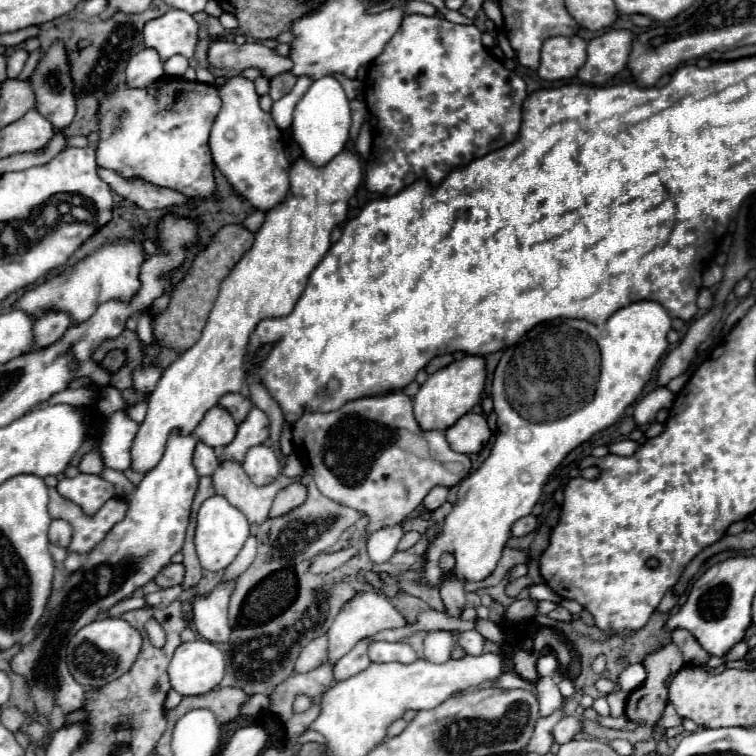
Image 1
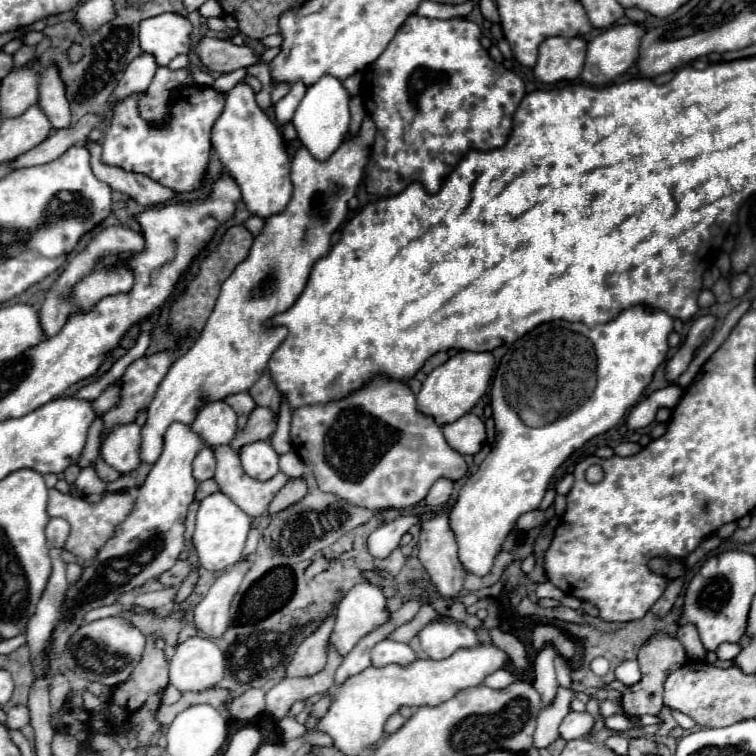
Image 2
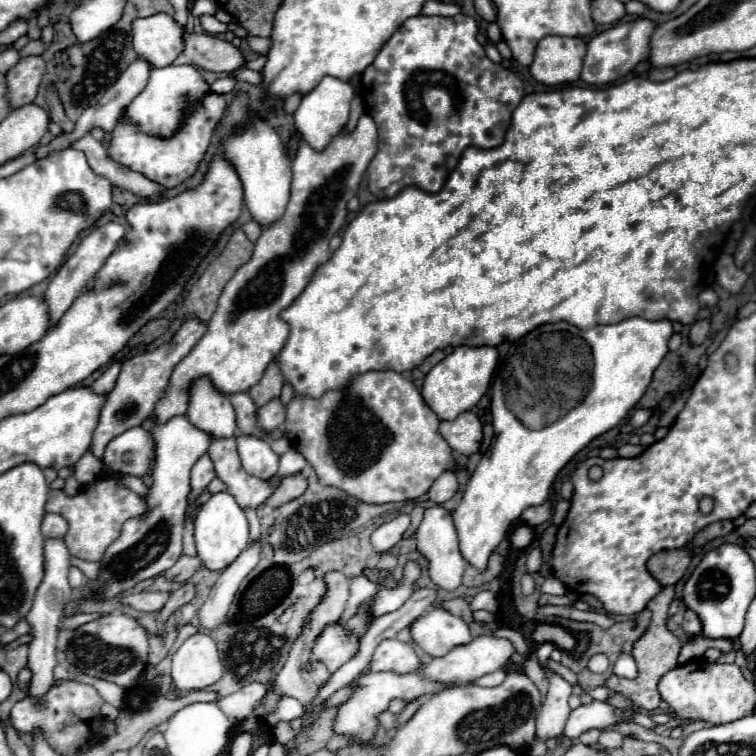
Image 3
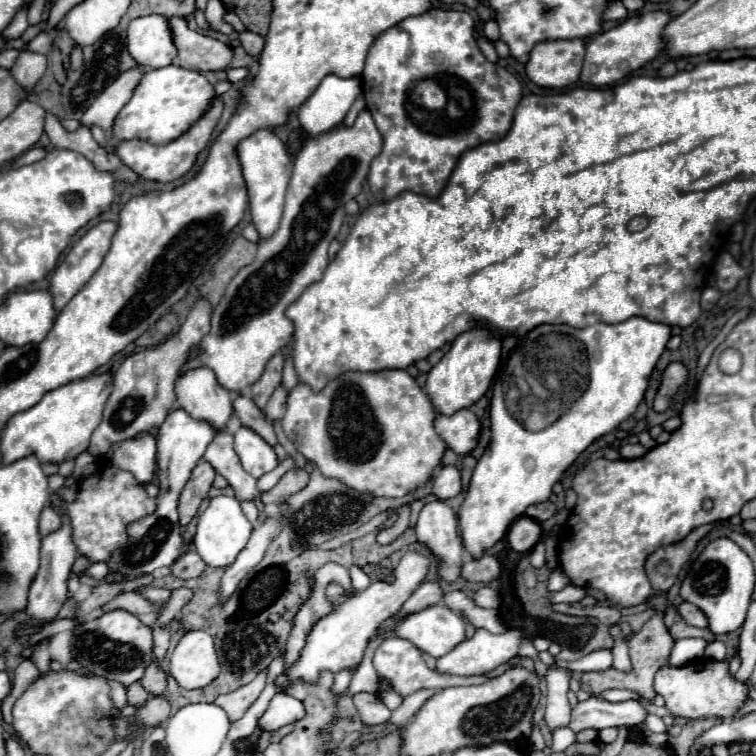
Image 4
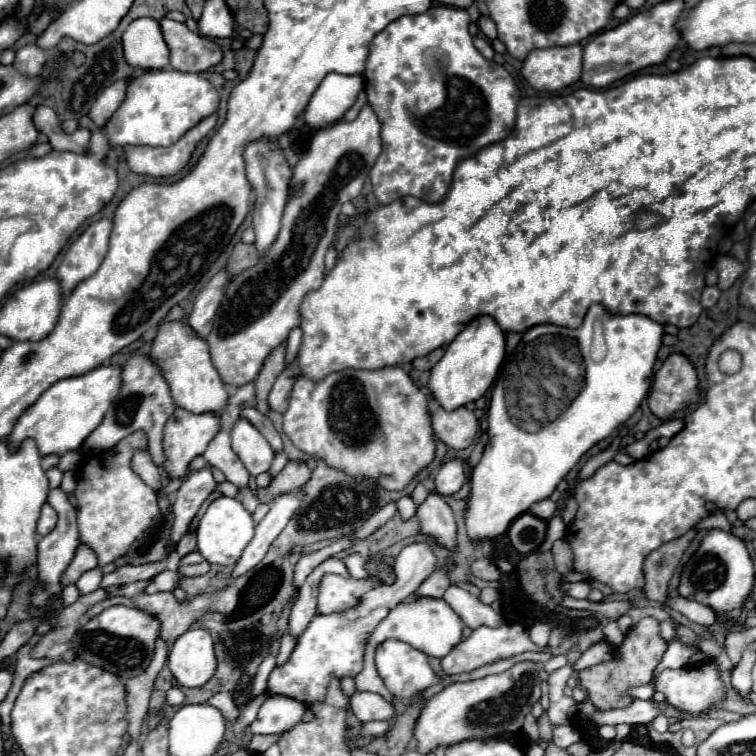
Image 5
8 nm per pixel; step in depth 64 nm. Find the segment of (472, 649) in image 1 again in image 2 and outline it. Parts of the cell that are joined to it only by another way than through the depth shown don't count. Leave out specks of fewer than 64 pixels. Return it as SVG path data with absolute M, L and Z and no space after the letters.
M442 620L428 624L424 630L418 632L418 638L422 650L432 660L444 660L450 654L454 654L454 650L478 646L478 638L474 630L470 630L468 626L460 628L456 624L448 624Z

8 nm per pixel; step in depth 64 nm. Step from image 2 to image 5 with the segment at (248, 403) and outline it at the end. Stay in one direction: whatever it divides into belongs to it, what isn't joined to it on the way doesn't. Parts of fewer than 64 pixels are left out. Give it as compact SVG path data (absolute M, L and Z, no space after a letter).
M242 406L242 412L240 412L240 418L246 418L266 440L268 444L278 452L282 450L282 440L280 440L280 434L276 432L276 428L272 426L270 422L270 416L268 414L260 414L254 406Z

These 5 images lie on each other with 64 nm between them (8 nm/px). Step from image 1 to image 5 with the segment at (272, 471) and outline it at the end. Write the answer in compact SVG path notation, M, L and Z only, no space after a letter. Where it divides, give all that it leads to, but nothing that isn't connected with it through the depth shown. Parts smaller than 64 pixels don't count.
M240 418L230 434L232 434L232 450L238 454L250 476L258 476L270 470L274 450L248 420Z

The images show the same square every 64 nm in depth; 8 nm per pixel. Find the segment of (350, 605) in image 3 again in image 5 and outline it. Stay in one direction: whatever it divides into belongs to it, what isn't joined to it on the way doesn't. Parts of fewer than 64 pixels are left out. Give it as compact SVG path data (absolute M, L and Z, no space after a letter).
M360 554L348 556L344 560L344 564L346 564L346 568L348 568L348 572L350 572L352 578L368 578L368 572L364 570L364 560L362 560Z

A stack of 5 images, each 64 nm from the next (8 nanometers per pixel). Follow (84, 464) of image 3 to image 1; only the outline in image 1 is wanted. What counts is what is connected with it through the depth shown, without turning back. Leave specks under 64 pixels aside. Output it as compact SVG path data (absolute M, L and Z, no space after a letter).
M78 474L74 478L62 478L56 490L82 508L86 516L94 516L102 504L116 496L116 490L110 482L94 474Z

